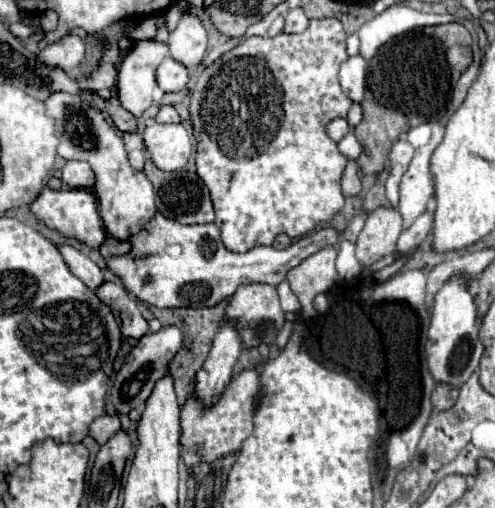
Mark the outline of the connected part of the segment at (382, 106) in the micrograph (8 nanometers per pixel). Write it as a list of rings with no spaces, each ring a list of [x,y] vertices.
[[[457,22],[417,28],[381,46],[367,68],[367,90],[365,100],[361,102],[363,120],[355,126],[355,136],[363,146],[363,152],[357,160],[363,174],[379,174],[385,168],[387,154],[393,144],[387,136],[387,132],[393,128],[393,120],[397,140],[397,136],[407,132],[411,124],[417,126],[445,116],[453,74],[459,78],[459,74],[469,68],[471,60],[471,34],[463,24]]]

